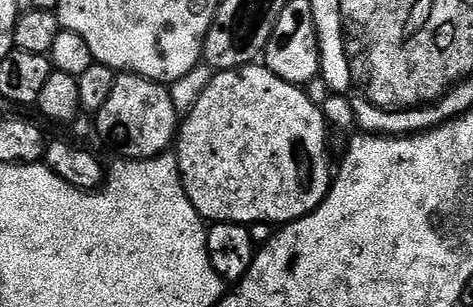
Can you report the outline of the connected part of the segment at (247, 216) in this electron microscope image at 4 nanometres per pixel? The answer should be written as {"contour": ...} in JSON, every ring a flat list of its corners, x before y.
{"contour":[[264,64,222,70,212,76,189,115,184,115,175,139,181,183,202,219,213,224,237,222,252,227,253,222,297,222,316,210,328,196,331,185,329,130,325,127,324,112,305,95,302,87,279,80]]}

